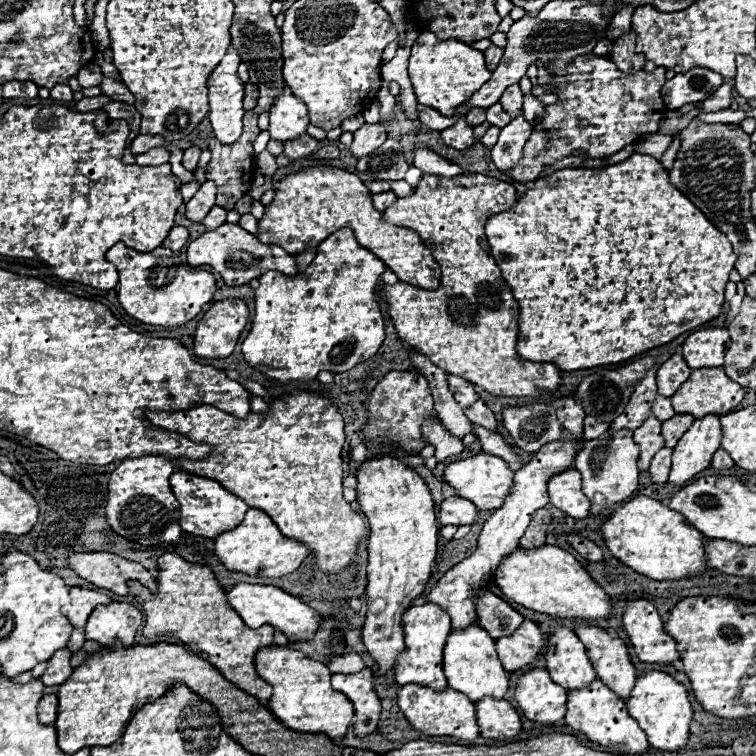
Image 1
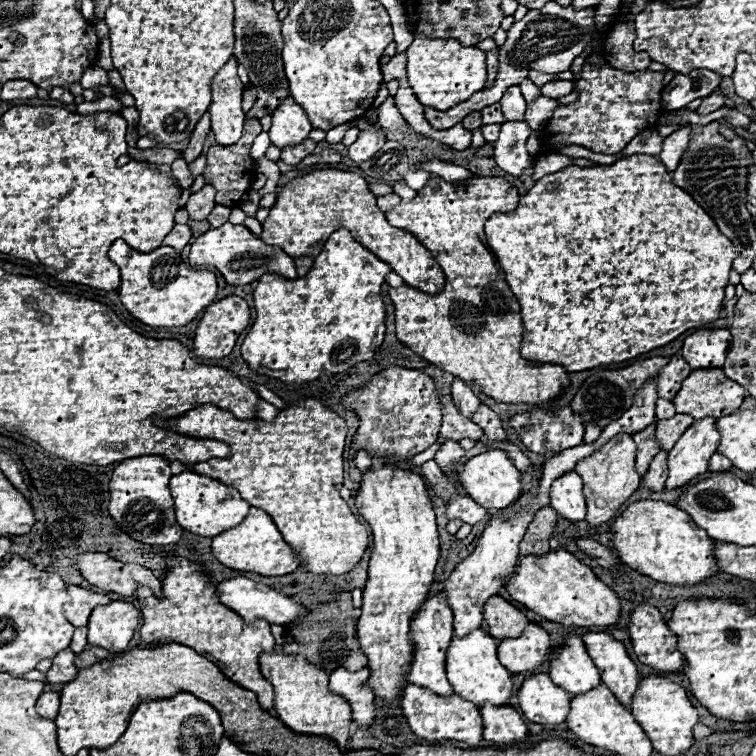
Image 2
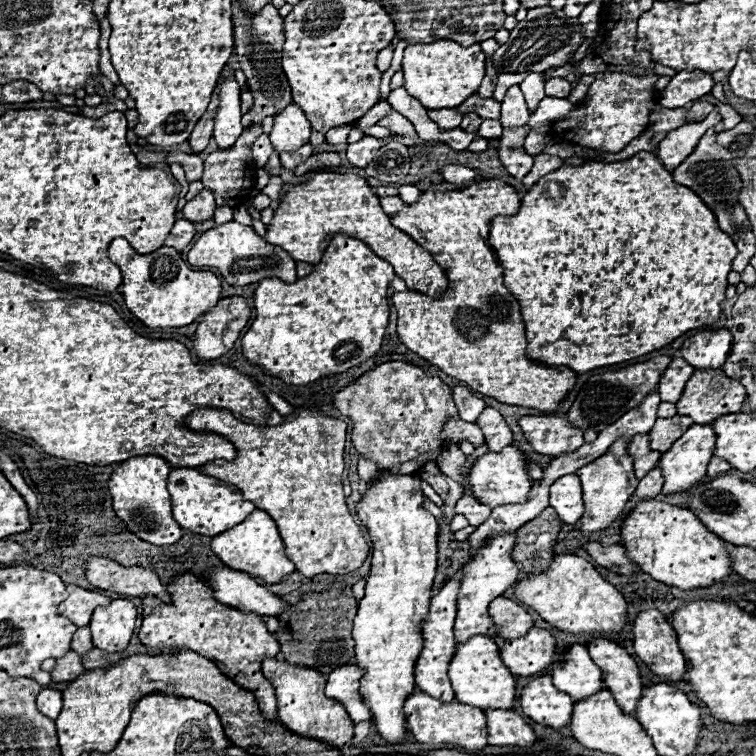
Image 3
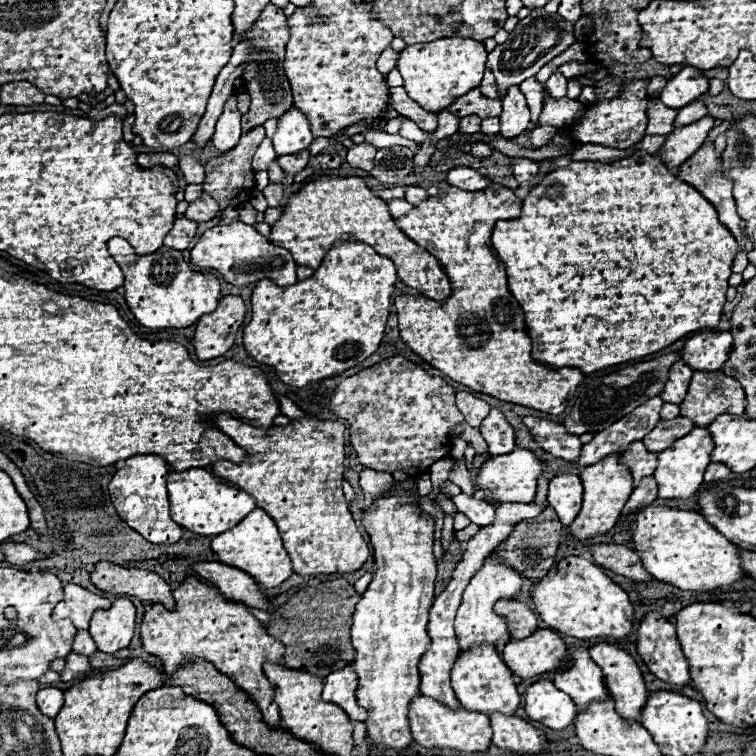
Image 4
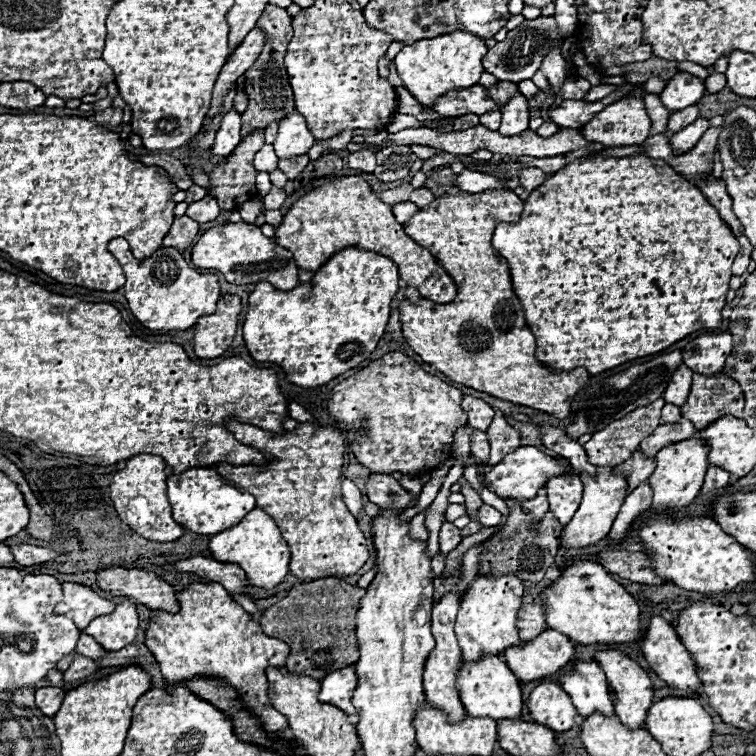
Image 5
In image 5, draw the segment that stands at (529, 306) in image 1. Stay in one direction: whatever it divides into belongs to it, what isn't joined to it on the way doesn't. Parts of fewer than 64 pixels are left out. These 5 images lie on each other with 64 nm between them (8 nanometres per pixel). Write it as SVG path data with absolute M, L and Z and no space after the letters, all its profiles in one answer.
M640 152L626 158L580 158L574 160L572 164L566 164L562 170L546 178L544 184L538 186L538 190L530 192L520 222L500 222L496 226L492 246L508 262L514 294L518 296L526 312L528 328L536 338L536 358L554 370L586 368L590 374L600 374L628 360L656 354L696 330L718 328L722 320L720 310L726 304L728 280L732 276L730 268L736 254L740 252L738 238L732 234L730 228L726 228L724 220L720 220L718 216L718 210L712 204L708 204L706 196L702 196L702 192L698 192L694 184L688 182L664 160L648 158Z

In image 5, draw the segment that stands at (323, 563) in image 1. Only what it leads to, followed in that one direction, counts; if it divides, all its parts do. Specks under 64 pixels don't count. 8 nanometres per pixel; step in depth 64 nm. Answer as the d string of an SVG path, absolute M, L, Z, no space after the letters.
M228 420L226 428L239 442L264 453L268 464L232 466L220 462L216 470L226 480L250 492L256 498L256 506L274 518L282 532L282 538L288 542L292 552L290 574L314 580L356 574L368 560L368 546L362 530L356 524L356 518L348 512L342 500L342 430L332 426L314 426L310 422L300 422L296 430L280 434L240 424L236 420Z

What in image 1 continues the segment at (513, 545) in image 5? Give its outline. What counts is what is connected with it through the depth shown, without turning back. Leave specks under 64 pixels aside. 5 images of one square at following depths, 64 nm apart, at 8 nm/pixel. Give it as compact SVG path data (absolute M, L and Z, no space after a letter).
M540 508L534 512L524 536L520 538L522 548L538 548L546 544L546 530L550 526L550 512L546 508Z

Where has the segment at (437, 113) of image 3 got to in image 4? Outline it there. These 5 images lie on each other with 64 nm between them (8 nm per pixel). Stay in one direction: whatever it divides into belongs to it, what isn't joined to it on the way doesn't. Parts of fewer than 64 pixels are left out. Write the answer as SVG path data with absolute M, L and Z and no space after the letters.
M440 110L440 112L436 112L436 116L438 116L438 128L436 128L436 132L432 134L434 138L442 140L442 138L446 138L446 136L452 136L452 134L458 130L458 120L460 120L460 118L456 118L450 110Z

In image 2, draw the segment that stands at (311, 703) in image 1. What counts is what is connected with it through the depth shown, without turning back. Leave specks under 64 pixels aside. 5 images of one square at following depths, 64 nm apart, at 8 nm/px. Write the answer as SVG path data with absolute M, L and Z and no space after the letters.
M280 650L262 652L260 672L274 686L274 714L290 730L302 734L326 736L340 742L342 750L348 750L348 736L352 724L352 708L342 696L328 692L328 672L310 664L304 656L286 656Z

